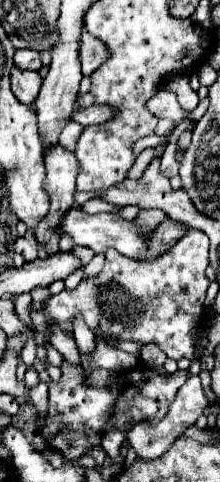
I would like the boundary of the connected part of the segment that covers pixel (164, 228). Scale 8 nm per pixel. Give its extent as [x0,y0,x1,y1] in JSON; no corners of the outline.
[54,206,184,258]

